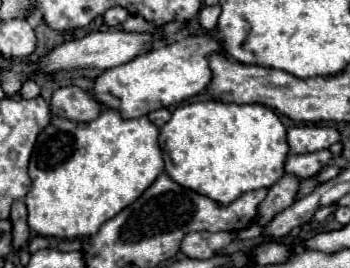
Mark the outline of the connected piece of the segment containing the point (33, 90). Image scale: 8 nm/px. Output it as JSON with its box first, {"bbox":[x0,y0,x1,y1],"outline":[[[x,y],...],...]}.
{"bbox":[18,80,40,100],"outline":[[[26,80],[26,82],[22,84],[22,88],[18,90],[18,94],[20,94],[22,98],[26,98],[26,100],[36,98],[36,96],[40,94],[40,86],[38,86],[34,80]]]}

